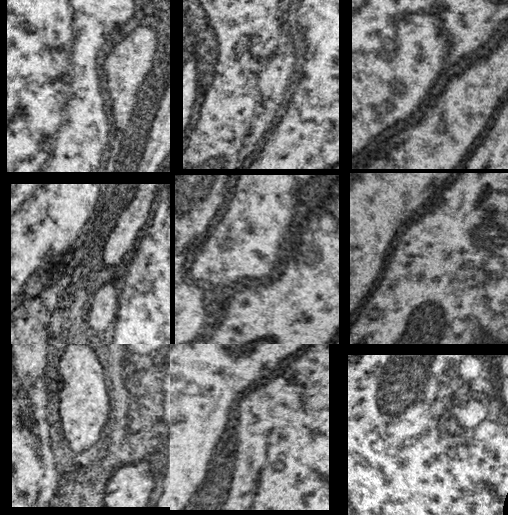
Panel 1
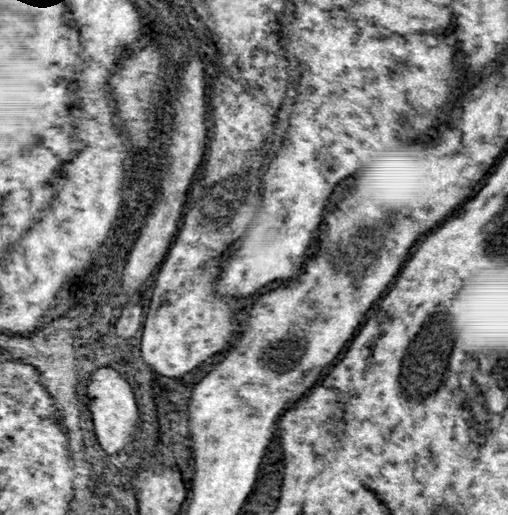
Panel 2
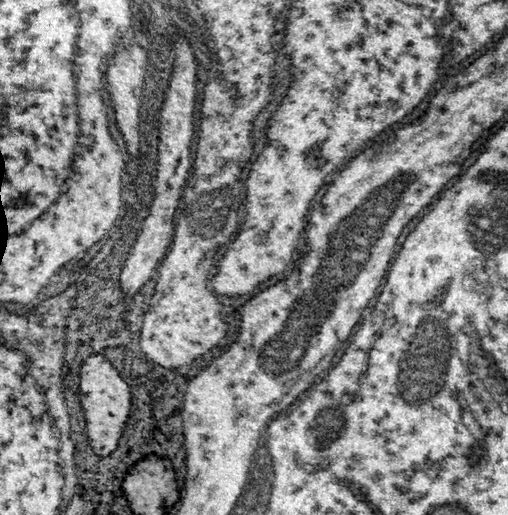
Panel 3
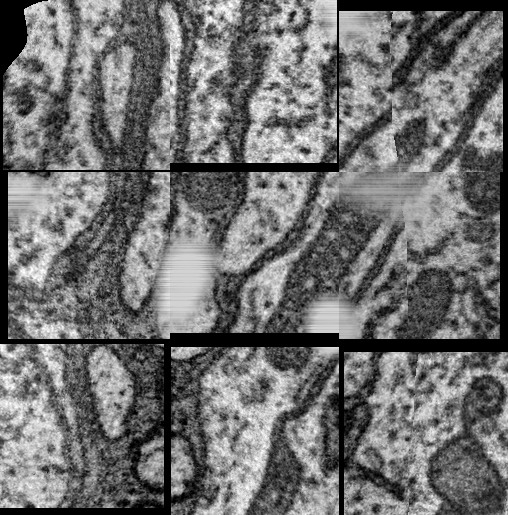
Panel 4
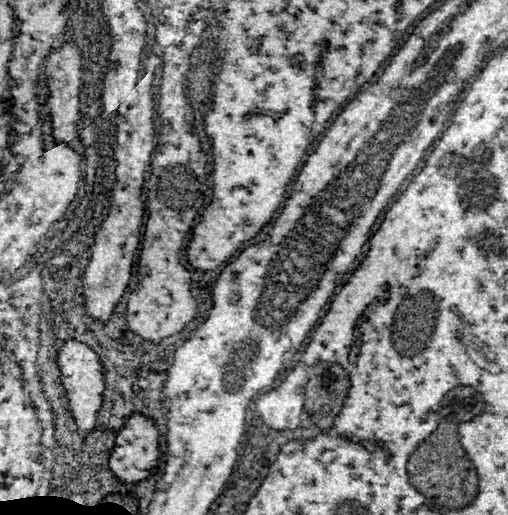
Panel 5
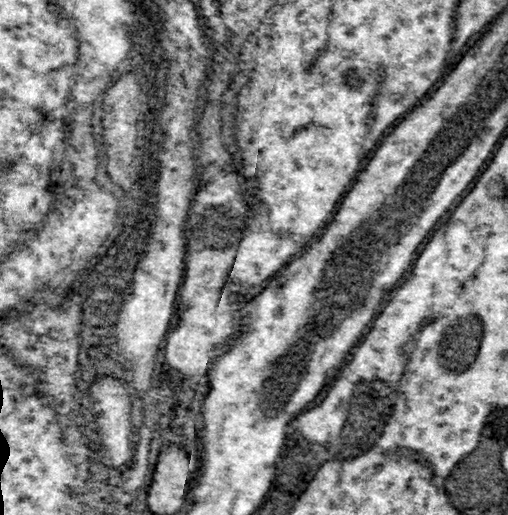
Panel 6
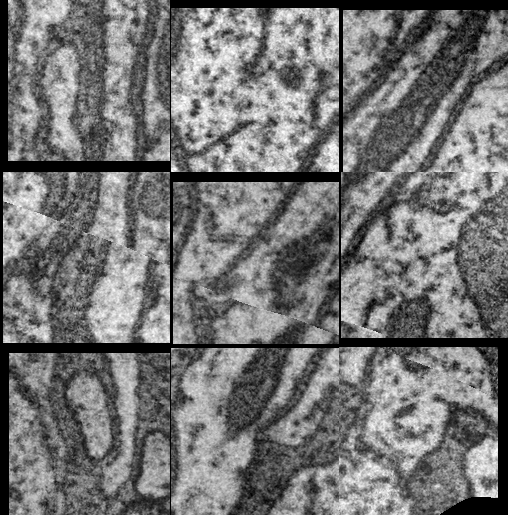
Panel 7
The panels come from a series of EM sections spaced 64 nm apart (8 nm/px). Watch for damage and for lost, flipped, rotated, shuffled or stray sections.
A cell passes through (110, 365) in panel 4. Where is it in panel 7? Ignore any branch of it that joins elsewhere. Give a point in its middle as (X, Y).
(86, 396)

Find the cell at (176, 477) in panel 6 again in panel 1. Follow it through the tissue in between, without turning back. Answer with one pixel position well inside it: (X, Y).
(127, 495)

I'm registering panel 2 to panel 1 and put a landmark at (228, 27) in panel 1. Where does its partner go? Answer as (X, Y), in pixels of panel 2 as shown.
(228, 40)

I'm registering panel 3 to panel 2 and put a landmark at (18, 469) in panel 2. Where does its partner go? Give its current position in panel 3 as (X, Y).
(11, 481)

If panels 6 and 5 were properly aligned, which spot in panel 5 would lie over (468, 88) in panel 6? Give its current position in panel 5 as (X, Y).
(415, 68)

